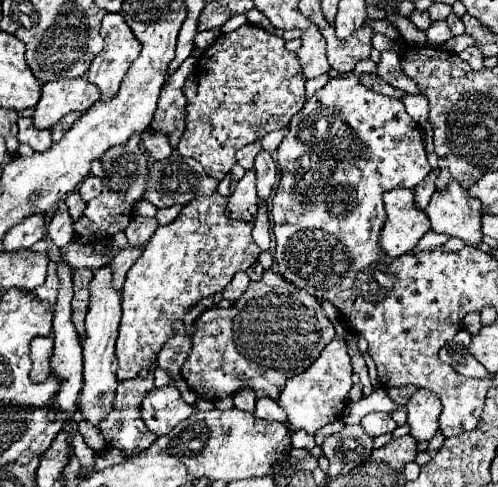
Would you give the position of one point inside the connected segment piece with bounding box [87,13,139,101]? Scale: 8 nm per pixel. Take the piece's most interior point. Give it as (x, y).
(121, 48)

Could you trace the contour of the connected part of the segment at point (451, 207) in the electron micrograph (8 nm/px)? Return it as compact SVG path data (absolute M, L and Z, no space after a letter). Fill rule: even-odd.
M451 181L443 191L435 191L425 213L435 233L459 237L467 245L481 241L481 201L463 191L457 181Z

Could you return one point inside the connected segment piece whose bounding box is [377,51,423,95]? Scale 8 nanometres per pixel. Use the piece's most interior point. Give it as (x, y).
(389, 69)

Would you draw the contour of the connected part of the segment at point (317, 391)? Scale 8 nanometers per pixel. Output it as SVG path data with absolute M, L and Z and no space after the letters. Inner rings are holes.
M335 337L325 345L319 359L301 375L291 377L285 389L281 391L277 403L287 411L289 429L291 431L303 429L307 433L315 433L317 429L337 421L345 409L345 397L353 387L351 375L353 371L351 371L351 357L347 353L347 345L343 339Z

